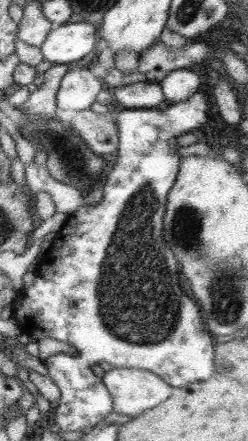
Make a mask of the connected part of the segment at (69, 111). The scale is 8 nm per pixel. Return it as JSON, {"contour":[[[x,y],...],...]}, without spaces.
{"contour":[[[89,68],[67,71],[56,95],[55,117],[69,122],[78,112],[89,110],[101,90],[105,90],[103,80],[96,78]]]}

